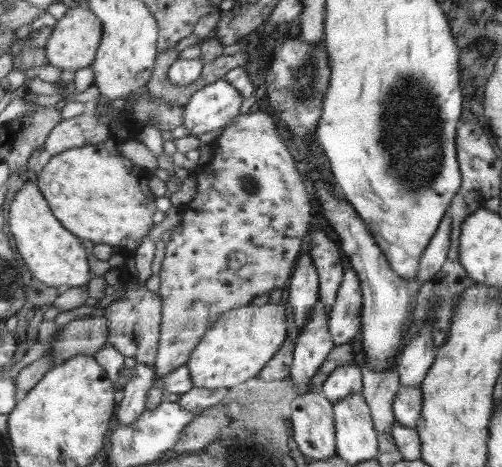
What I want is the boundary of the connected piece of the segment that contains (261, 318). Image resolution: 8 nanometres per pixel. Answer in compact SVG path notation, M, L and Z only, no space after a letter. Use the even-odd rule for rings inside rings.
M268 301L262 306L253 303L222 313L186 362L192 386L196 388L232 388L258 376L281 350L288 337L286 302Z

